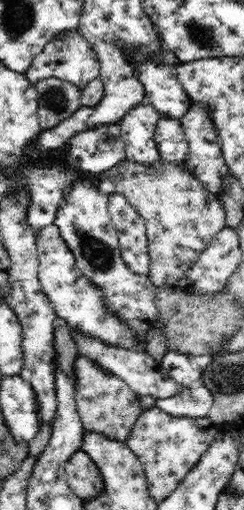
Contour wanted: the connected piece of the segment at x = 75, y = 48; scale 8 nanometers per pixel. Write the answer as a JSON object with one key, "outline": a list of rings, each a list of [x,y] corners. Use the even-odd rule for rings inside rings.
{"outline":[[[65,30],[45,46],[43,52],[34,58],[33,64],[24,74],[33,86],[39,80],[59,77],[60,80],[71,82],[71,85],[82,90],[89,82],[100,76],[100,65],[92,45],[77,30]]]}

